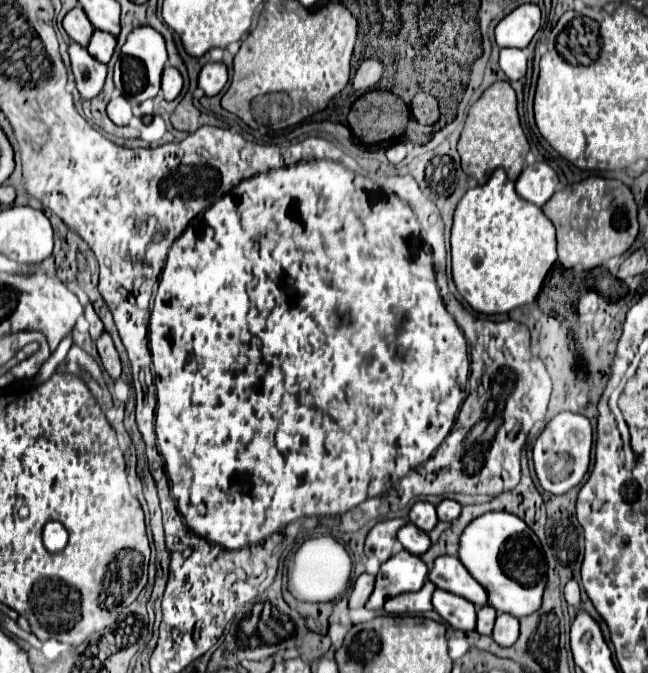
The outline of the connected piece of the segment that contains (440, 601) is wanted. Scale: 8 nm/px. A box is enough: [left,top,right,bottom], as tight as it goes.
[432,590,476,630]

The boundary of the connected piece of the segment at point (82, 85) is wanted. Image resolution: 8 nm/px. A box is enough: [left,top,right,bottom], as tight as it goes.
[68,40,106,100]

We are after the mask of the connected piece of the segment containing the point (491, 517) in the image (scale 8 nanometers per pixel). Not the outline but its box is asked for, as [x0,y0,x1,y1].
[458,512,546,618]

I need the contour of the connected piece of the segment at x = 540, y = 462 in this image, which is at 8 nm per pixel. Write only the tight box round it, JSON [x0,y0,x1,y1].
[532,412,592,494]

